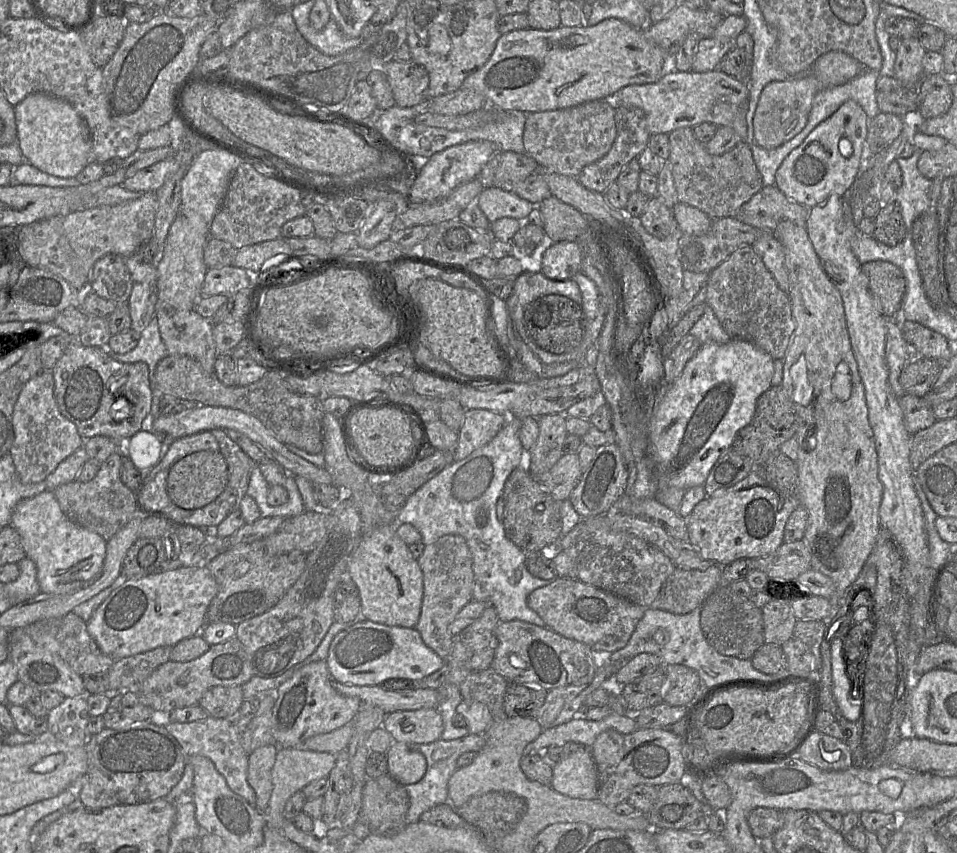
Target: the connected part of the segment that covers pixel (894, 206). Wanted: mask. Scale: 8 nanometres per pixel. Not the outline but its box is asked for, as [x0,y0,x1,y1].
[874,201,905,246]

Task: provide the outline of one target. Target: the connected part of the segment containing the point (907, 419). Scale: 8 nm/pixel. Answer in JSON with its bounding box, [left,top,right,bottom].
[898,394,937,435]

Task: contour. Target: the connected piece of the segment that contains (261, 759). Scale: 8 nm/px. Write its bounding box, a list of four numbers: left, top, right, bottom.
[247,745,279,814]

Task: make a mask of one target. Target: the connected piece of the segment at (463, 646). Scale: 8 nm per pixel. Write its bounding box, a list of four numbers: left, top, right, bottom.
[445,581,500,684]

